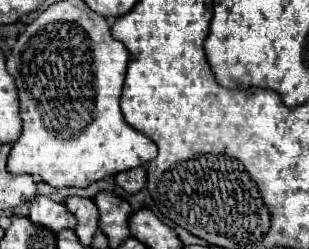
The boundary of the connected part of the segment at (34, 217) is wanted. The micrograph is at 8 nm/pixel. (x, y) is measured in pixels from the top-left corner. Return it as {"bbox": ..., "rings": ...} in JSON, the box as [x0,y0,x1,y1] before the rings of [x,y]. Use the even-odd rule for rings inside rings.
{"bbox":[28,197,76,233],"rings":[[[36,197],[30,205],[28,219],[34,225],[46,227],[54,233],[62,229],[72,229],[76,225],[76,217],[62,203],[56,203],[50,197]]]}

